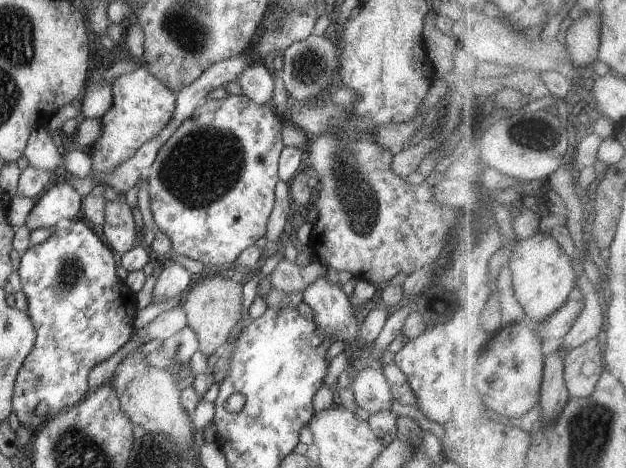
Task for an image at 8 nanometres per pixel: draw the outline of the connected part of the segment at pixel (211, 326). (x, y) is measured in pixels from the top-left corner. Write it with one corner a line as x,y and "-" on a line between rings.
214,273
194,283
186,295
182,308
186,311
187,326
189,326
199,341
199,350
208,358
214,354
226,341
232,329
240,320
243,305
243,283

